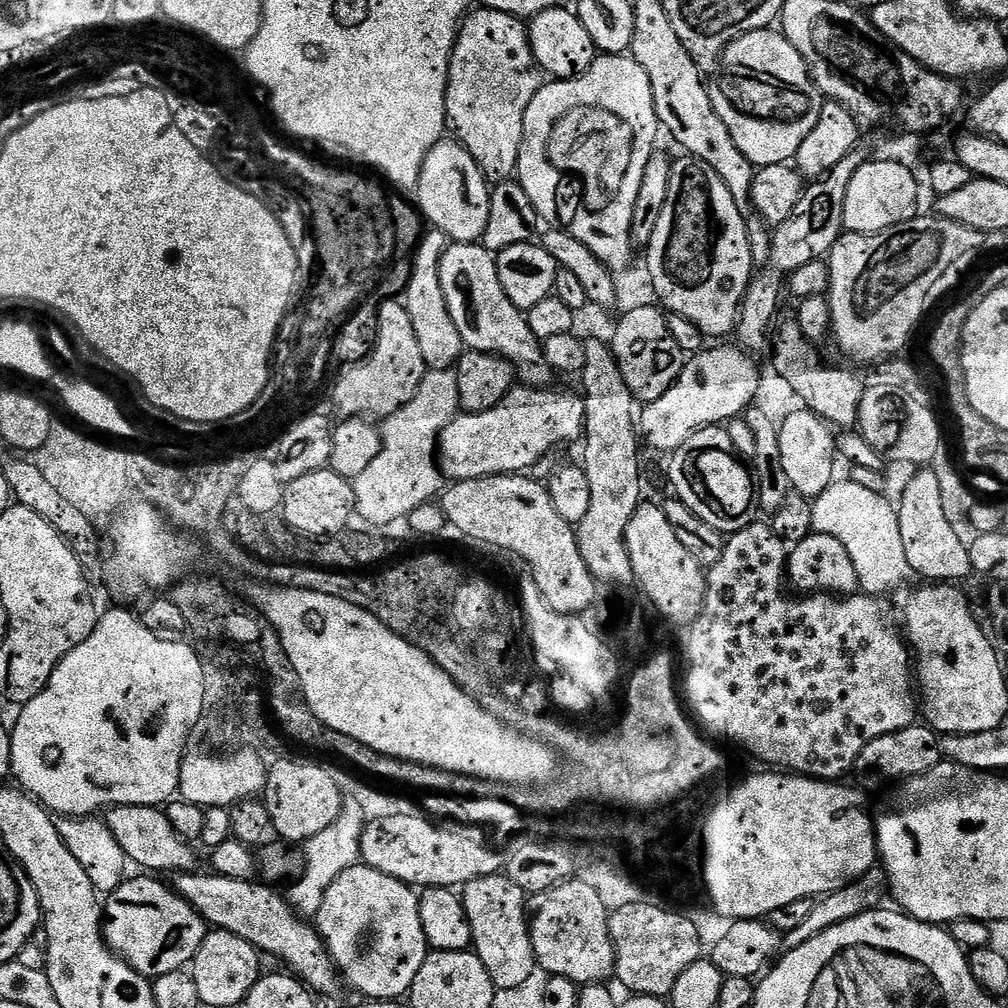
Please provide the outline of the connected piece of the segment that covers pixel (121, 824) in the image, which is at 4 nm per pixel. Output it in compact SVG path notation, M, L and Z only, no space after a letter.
M119 804L117 808L109 808L106 812L106 823L110 826L110 834L118 838L118 846L127 854L129 861L136 864L137 869L147 870L152 874L164 874L160 872L181 872L197 871L196 852L189 841L184 840L170 826L167 811L153 806L130 806L129 804Z

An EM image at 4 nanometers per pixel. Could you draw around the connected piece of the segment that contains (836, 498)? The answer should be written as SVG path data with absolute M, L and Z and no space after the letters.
M852 480L834 482L822 495L812 500L812 531L830 534L846 546L850 558L854 562L854 570L858 570L860 592L869 596L880 596L891 588L896 588L907 576L913 575L910 562L906 562L906 550L902 550L902 530L898 526L898 508L880 492L867 488L864 484L855 484Z

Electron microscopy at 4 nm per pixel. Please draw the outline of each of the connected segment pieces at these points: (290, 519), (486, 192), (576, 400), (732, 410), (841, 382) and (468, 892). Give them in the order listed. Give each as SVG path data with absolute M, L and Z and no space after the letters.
M331 466L302 474L302 478L294 478L294 482L284 485L284 501L280 504L283 523L301 536L340 536L349 527L347 524L354 520L355 510L356 490L353 481L342 478L342 474L334 474Z
M445 138L429 150L420 167L420 183L414 195L425 221L435 231L445 232L449 241L474 244L483 237L490 218L490 184L459 140Z
M514 386L498 406L485 412L458 414L440 431L438 467L452 482L524 474L535 469L551 448L568 444L571 440L579 441L583 435L583 395L559 392L556 386Z
M739 346L733 348L712 348L701 350L691 357L685 363L684 369L680 372L679 378L662 394L662 398L647 401L643 405L644 413L638 416L638 432L641 437L656 452L665 452L671 454L677 452L700 428L711 428L713 426L723 425L725 422L735 420L741 414L747 413L748 409L753 407L754 401L759 394L759 382L761 369L756 368L756 364L751 355L745 352Z
M794 318L782 320L775 325L770 336L771 367L776 368L778 374L790 384L790 389L802 398L807 411L827 420L829 425L837 429L855 429L859 418L859 403L866 387L865 381L860 381L856 376L847 376L840 368L831 368L824 364L819 350L816 349L819 347L804 337L799 322Z
M506 874L483 876L463 885L462 899L472 931L471 947L486 966L496 989L518 987L538 967L529 913L524 913L526 893Z

